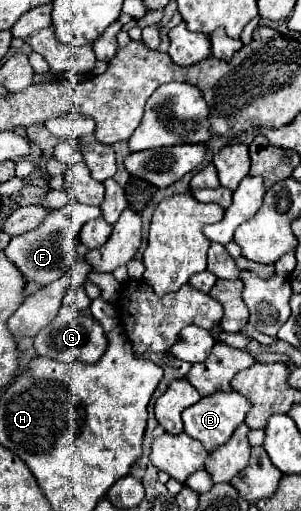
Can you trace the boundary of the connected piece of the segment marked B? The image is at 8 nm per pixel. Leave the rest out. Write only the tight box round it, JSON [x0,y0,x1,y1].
[183,392,251,452]

